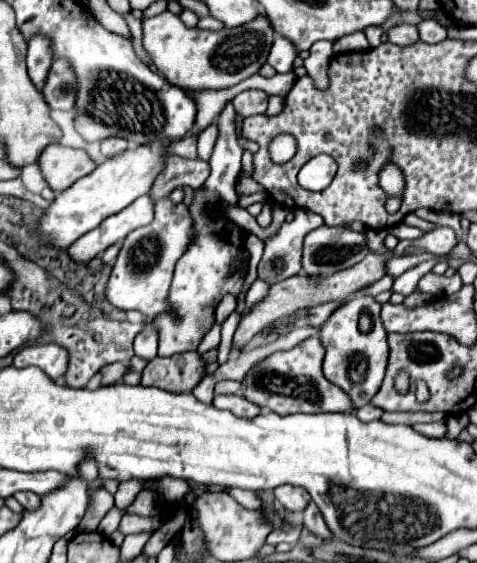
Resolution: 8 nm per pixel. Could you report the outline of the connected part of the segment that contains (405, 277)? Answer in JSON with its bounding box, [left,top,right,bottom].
[392,256,443,295]

